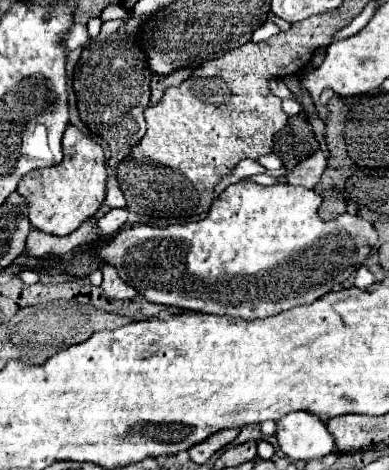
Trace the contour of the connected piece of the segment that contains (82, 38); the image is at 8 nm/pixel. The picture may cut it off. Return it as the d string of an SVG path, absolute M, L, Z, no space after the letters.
M74 24L70 36L66 36L66 48L68 50L74 50L78 46L84 46L88 42L88 28L84 24Z

